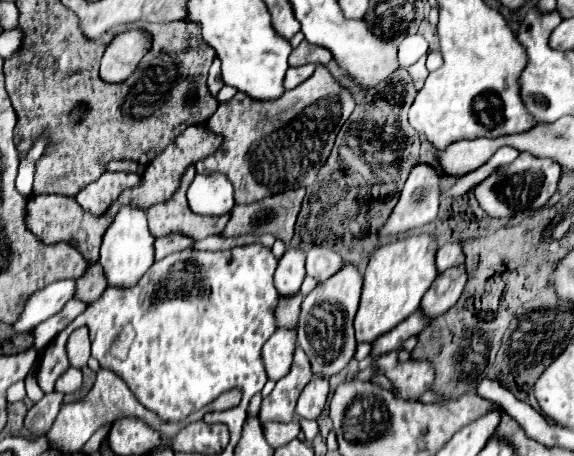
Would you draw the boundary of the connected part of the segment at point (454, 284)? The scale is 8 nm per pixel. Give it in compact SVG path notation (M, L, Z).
M456 266L456 268L448 268L446 272L438 274L434 284L430 286L430 290L424 294L422 302L420 302L420 310L426 318L434 320L436 316L444 314L448 308L452 308L466 284L466 270L464 266Z

